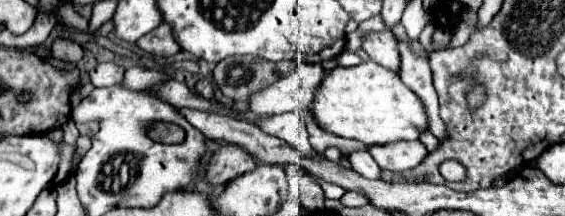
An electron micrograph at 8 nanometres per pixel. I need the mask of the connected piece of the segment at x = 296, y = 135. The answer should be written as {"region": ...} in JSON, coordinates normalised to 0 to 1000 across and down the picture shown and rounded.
{"region":[[[526,509],[526,519],[504,519],[490,528],[483,546],[469,546],[458,565],[458,593],[469,602],[473,620],[487,620],[490,639],[501,639],[512,657],[533,722],[558,722],[558,694],[547,667],[547,620],[540,593],[543,519]]]}

